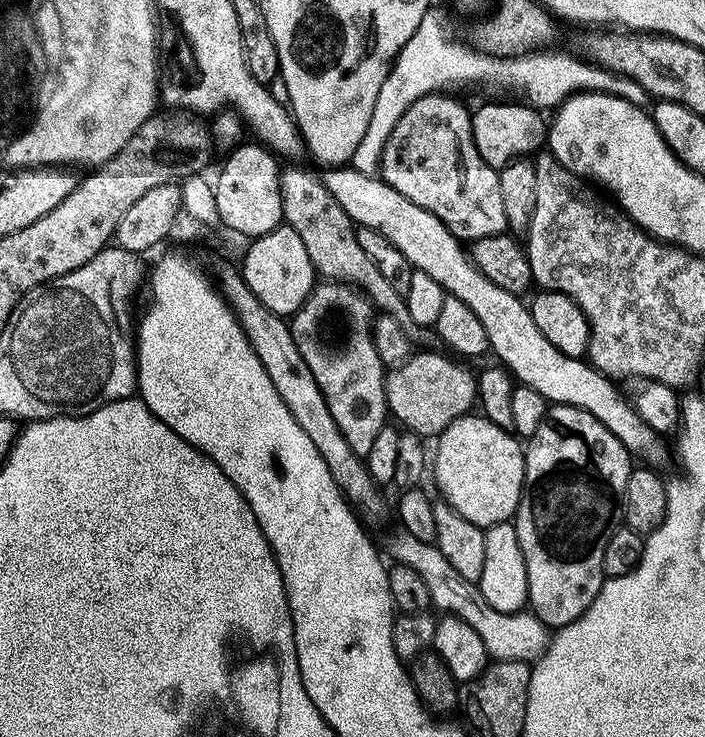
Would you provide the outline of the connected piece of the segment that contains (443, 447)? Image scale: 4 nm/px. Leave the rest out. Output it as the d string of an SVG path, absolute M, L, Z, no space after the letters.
M469 414L440 433L435 444L430 472L436 475L443 503L483 529L515 517L524 490L524 448L509 429L494 426L483 414Z

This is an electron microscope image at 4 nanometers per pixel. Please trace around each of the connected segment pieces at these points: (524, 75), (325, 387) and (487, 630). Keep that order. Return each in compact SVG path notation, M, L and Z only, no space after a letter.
M429 10L422 18L418 30L396 56L396 62L388 72L386 82L382 84L378 102L374 102L374 114L370 114L370 126L366 126L366 135L350 161L351 167L360 172L372 174L379 169L386 138L390 138L390 130L398 126L398 118L406 114L410 105L423 96L451 89L448 88L451 84L490 84L494 88L504 87L524 92L523 99L537 110L555 109L578 92L610 94L639 108L649 107L649 94L642 90L642 86L638 86L638 82L619 76L579 55L576 57L568 52L537 50L522 56L488 56L467 43L459 44L452 37L443 14L436 11Z
M320 282L290 320L294 342L298 344L302 358L306 358L306 366L310 366L314 382L318 382L318 390L322 390L326 406L330 406L330 414L334 414L334 422L338 422L342 434L346 434L346 442L350 442L350 446L362 458L370 454L370 446L378 430L386 427L386 417L389 415L388 403L384 397L386 365L378 358L378 350L374 346L373 319L373 304L359 288L351 284Z
M396 530L392 536L392 541L388 544L388 552L391 558L397 564L405 564L410 566L410 570L416 571L422 578L422 582L426 582L426 590L430 590L430 598L432 599L432 608L441 613L457 616L462 618L462 622L466 622L469 626L474 626L474 631L482 637L482 643L486 645L489 657L492 660L527 660L535 662L543 656L548 649L548 641L550 632L545 625L540 623L538 617L532 615L531 611L521 610L518 612L503 612L502 610L494 610L494 606L490 606L490 602L486 602L486 598L482 598L479 583L462 578L462 574L458 574L458 570L454 570L454 566L450 566L450 562L446 562L446 557L442 555L442 550L438 550L435 544L430 542L422 542L419 538L414 538L414 534L403 530Z

